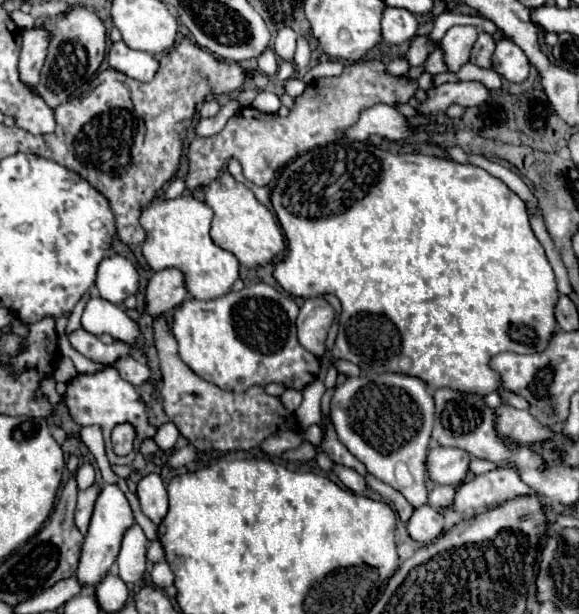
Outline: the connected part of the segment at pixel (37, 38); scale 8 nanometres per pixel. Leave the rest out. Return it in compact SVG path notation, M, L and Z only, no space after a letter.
M24 30L22 32L22 54L18 64L20 80L30 88L36 90L40 80L40 70L46 58L46 46L48 46L48 34L46 30Z

